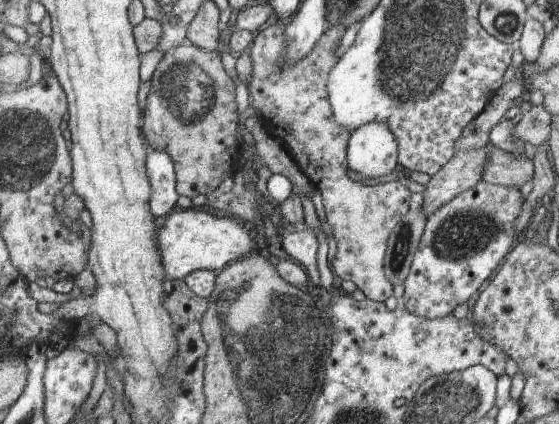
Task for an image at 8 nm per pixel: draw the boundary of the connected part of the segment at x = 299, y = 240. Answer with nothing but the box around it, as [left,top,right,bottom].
[285,229,319,285]

